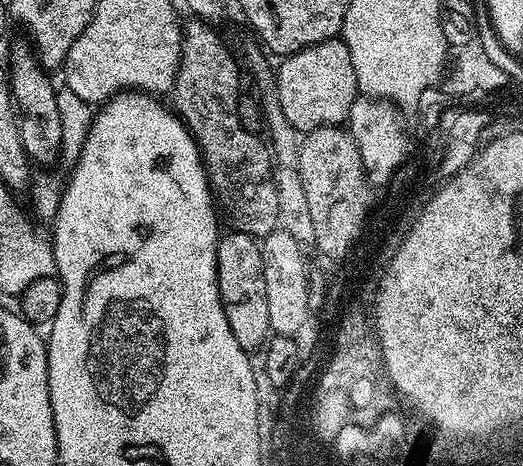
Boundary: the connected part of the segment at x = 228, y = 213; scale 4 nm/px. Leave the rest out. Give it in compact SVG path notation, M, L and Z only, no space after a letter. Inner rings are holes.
M191 20L184 25L173 109L199 145L199 155L203 158L203 167L207 170L207 180L222 221L226 225L228 222L234 233L262 240L279 225L278 189L274 184L271 152L260 135L241 128L237 116L241 97L240 63L237 58L235 63L230 48L215 30L218 29L212 23L202 20Z

